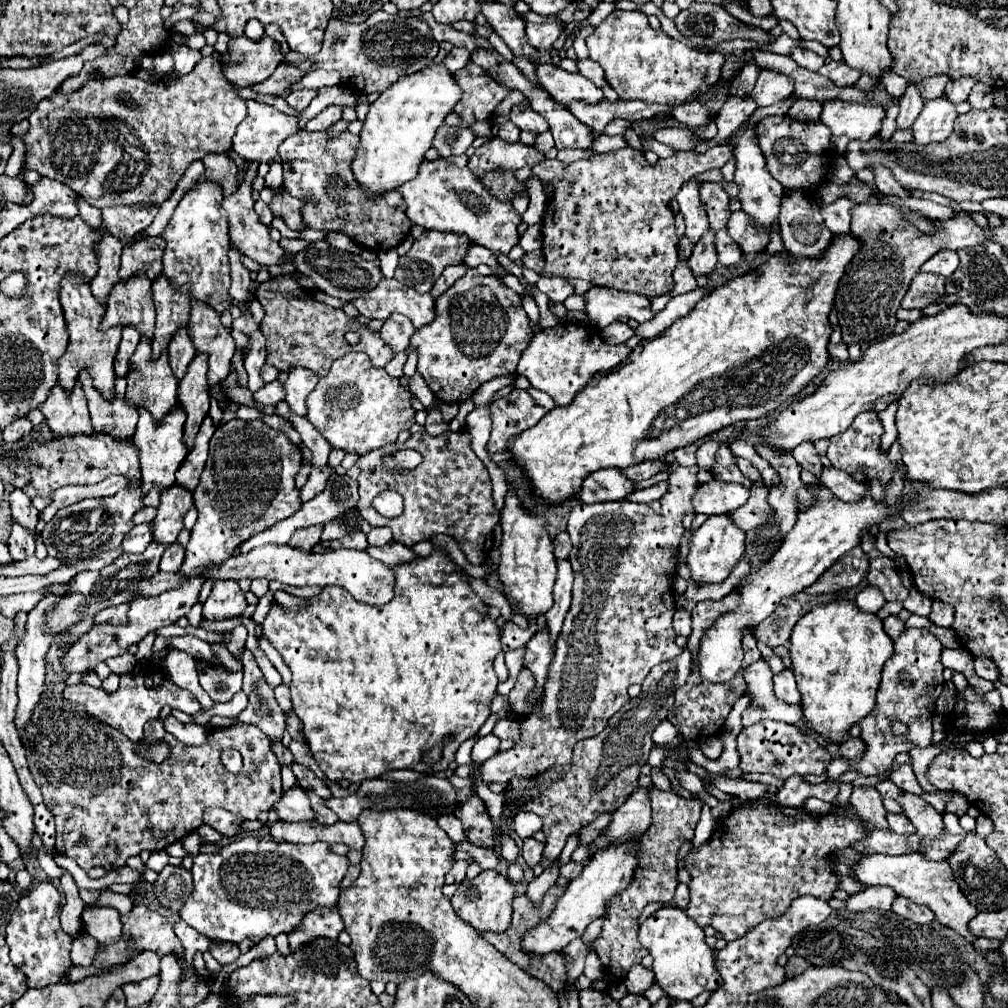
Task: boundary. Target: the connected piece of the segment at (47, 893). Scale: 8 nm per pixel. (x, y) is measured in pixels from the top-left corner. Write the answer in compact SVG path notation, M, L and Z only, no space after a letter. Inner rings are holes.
M41 882L21 896L15 914L7 924L11 960L25 972L29 988L45 988L51 982L63 982L63 974L73 966L69 958L73 938L61 930L59 914L59 890L49 882Z

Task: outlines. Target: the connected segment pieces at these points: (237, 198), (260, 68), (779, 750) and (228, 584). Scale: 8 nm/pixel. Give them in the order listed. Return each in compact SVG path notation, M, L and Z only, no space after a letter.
M259 164L253 166L253 170L247 168L247 180L237 188L237 192L233 192L231 196L225 196L225 198L223 198L223 204L221 204L221 206L225 208L225 212L227 212L227 216L229 216L229 236L231 236L231 242L233 242L233 246L235 246L237 250L241 250L245 256L253 258L253 260L259 262L259 264L267 264L267 266L277 264L277 260L281 260L281 256L285 258L285 262L289 262L291 256L285 254L285 250L283 250L277 242L273 242L273 240L269 238L267 226L259 220L259 216L257 216L255 210L253 210L251 191L253 176L257 174L257 168L259 168Z
M247 36L229 40L229 58L221 58L221 70L235 88L251 88L267 80L283 60L281 48L269 36L251 40Z
M763 720L755 726L743 728L737 738L743 772L759 772L759 774L773 774L781 780L787 780L793 774L825 774L829 762L833 760L827 748L823 748L811 734L805 734L793 724Z
M217 580L213 590L203 604L203 618L205 620L227 620L227 618L241 618L247 608L247 600L237 584L237 580Z

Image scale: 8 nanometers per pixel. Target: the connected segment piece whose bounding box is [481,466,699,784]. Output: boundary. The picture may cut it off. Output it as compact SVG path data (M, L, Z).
M699 466L673 468L669 476L669 492L663 496L659 512L655 512L649 504L635 504L629 500L581 504L571 510L567 532L573 542L573 550L569 554L575 572L573 602L557 638L557 650L545 682L543 704L523 718L521 740L515 742L511 750L499 752L483 762L481 778L485 782L507 784L515 776L531 778L557 764L569 764L573 746L579 740L599 734L607 726L607 720L629 700L629 686L645 680L653 666L669 662L685 650L675 644L677 634L673 630L673 614L677 608L669 582L673 582L677 574L677 552L685 532L681 518L685 512L693 510L691 496L697 490L697 470Z

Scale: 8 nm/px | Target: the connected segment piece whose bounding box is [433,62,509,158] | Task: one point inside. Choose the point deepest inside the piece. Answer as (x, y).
(481, 94)

